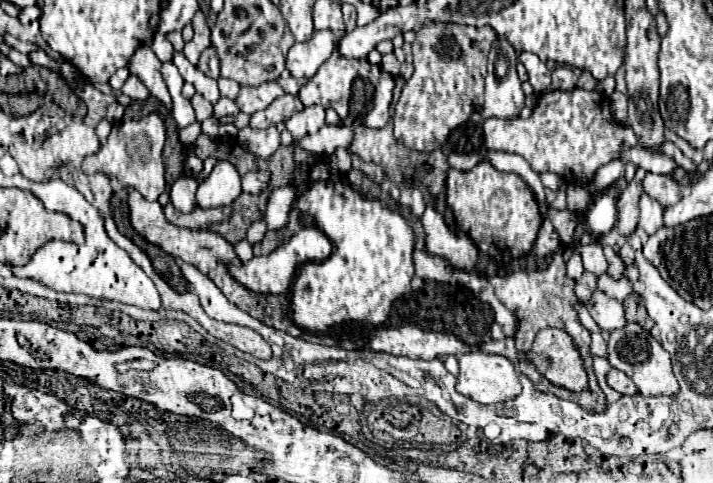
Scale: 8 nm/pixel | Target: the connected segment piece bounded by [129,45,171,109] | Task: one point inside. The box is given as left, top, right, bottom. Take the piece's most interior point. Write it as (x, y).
(148, 68)

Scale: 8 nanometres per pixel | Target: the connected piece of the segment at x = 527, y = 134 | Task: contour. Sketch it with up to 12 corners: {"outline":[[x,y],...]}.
{"outline":[[539,95],[485,119],[487,149],[589,183],[635,145],[605,95]]}

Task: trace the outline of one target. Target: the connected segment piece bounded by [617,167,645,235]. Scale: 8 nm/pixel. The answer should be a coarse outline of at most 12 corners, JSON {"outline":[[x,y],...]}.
{"outline":[[645,169],[617,199],[617,229],[629,235],[637,227]]}

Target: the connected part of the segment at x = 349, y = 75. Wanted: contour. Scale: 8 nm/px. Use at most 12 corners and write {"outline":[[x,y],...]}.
{"outline":[[339,51],[299,89],[303,105],[319,103],[349,113],[351,83],[369,80],[367,59],[349,60]]}

